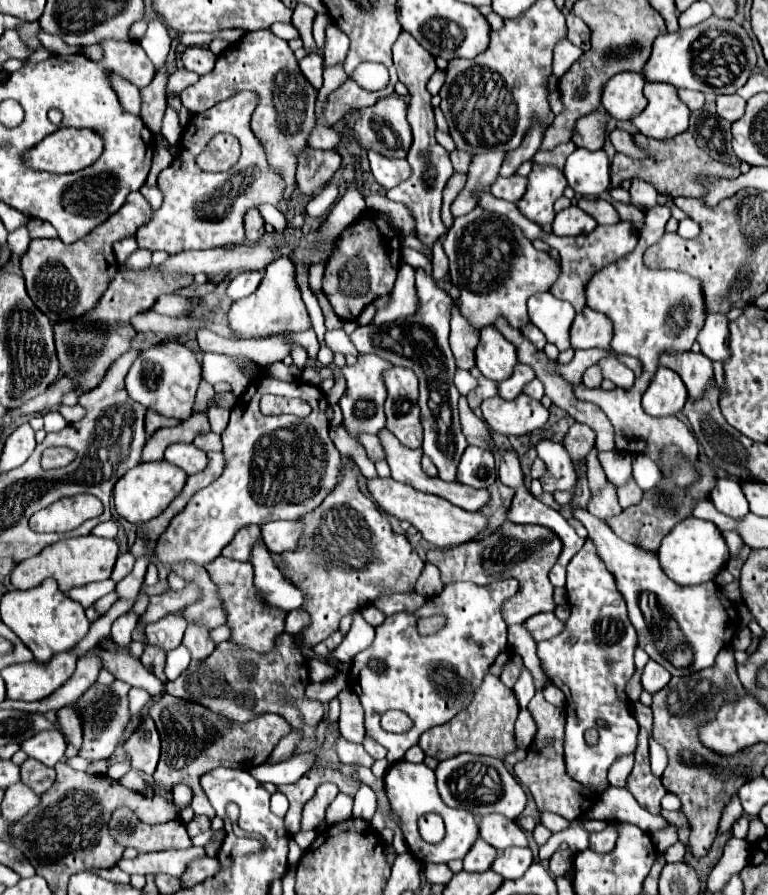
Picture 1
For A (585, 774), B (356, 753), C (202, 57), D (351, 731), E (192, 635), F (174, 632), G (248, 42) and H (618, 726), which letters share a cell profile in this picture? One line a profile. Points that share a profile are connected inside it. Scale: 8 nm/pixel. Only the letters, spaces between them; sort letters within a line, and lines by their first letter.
A H
B
C
D
E
F
G

